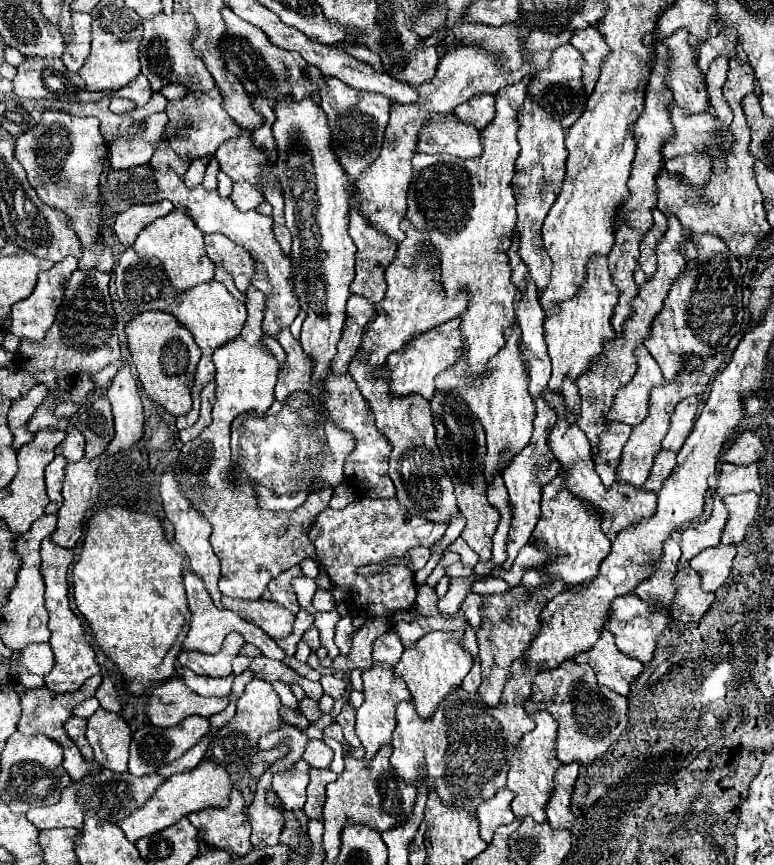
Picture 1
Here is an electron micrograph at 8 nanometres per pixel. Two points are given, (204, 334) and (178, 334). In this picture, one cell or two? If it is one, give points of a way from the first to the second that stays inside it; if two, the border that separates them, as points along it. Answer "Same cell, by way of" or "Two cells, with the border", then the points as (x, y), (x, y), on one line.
Two cells, with the border (132, 315), (148, 311), (168, 312), (173, 314), (193, 334), (202, 354), (197, 364), (192, 389), (192, 408), (187, 414)

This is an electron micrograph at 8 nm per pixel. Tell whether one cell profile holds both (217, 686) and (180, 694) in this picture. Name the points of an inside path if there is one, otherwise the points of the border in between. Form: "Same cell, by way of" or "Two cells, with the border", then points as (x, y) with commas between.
Two cells, with the border (180, 673), (182, 675), (183, 682), (185, 682), (185, 684), (190, 689), (193, 689), (193, 692), (196, 692), (201, 696), (229, 697)

